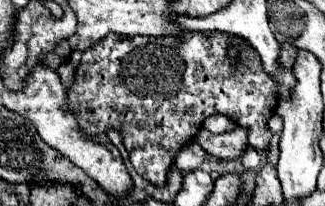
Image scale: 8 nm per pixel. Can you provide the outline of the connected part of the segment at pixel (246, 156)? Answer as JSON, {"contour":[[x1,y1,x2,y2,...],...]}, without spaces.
{"contour":[[246,145,244,151,242,151,242,163,244,163,244,170,246,172,255,168,255,163,260,163,260,153,252,147,252,145]]}

